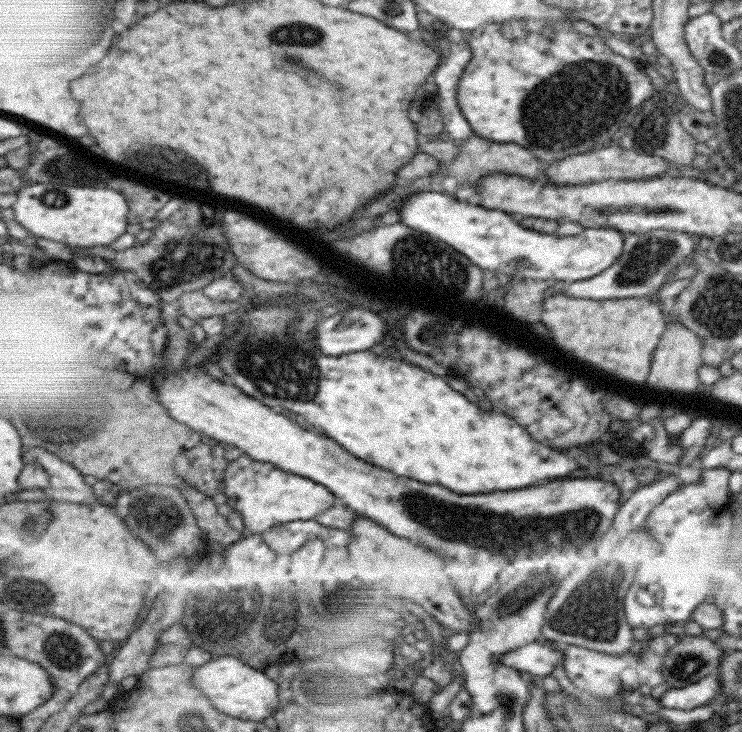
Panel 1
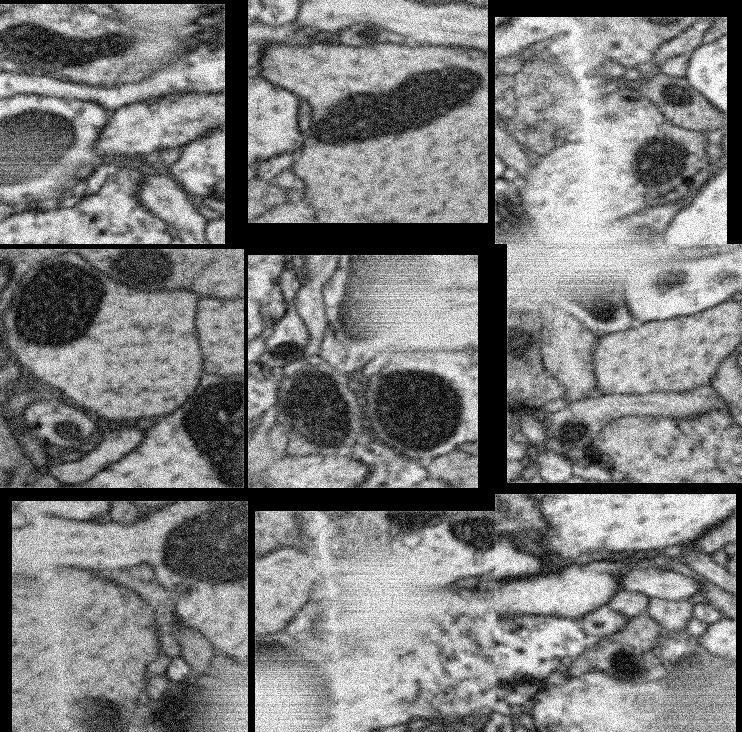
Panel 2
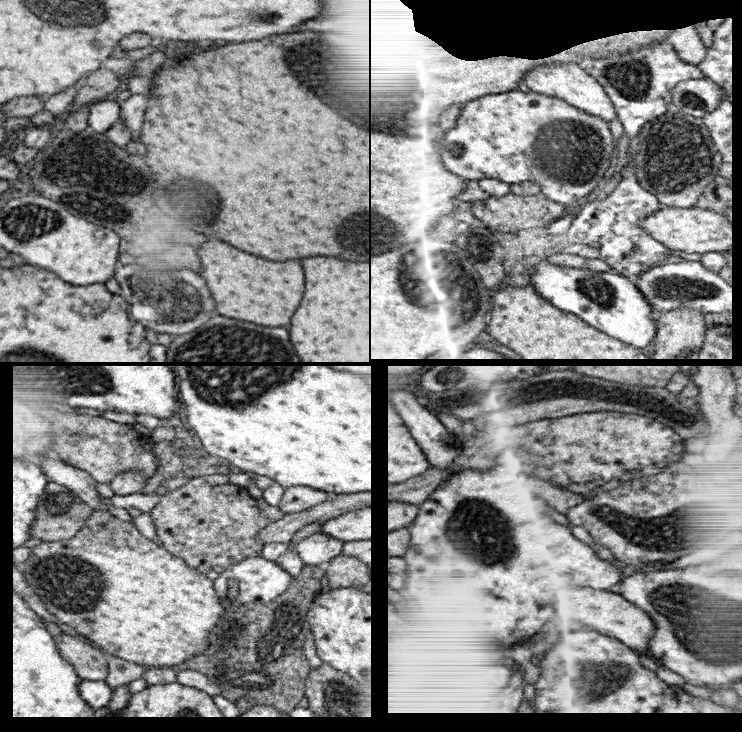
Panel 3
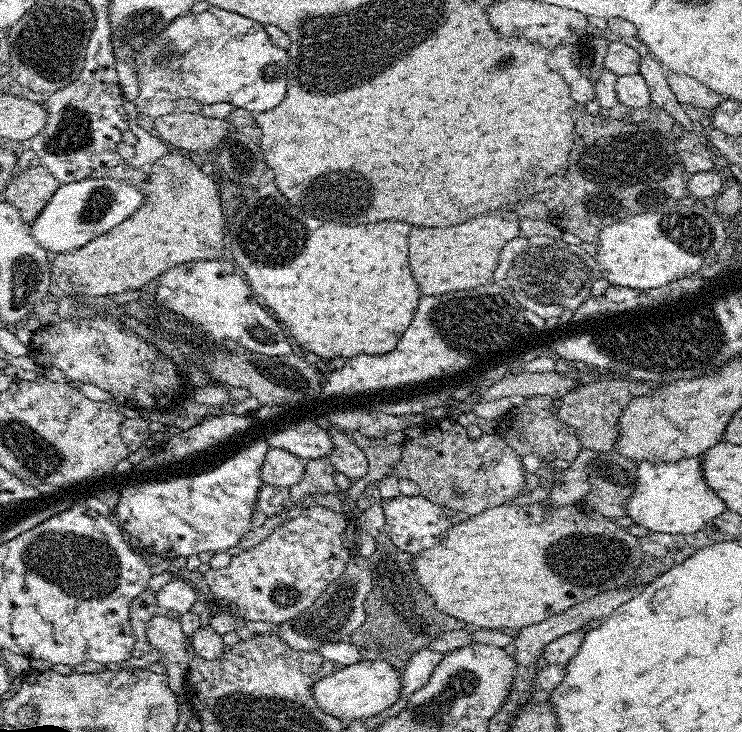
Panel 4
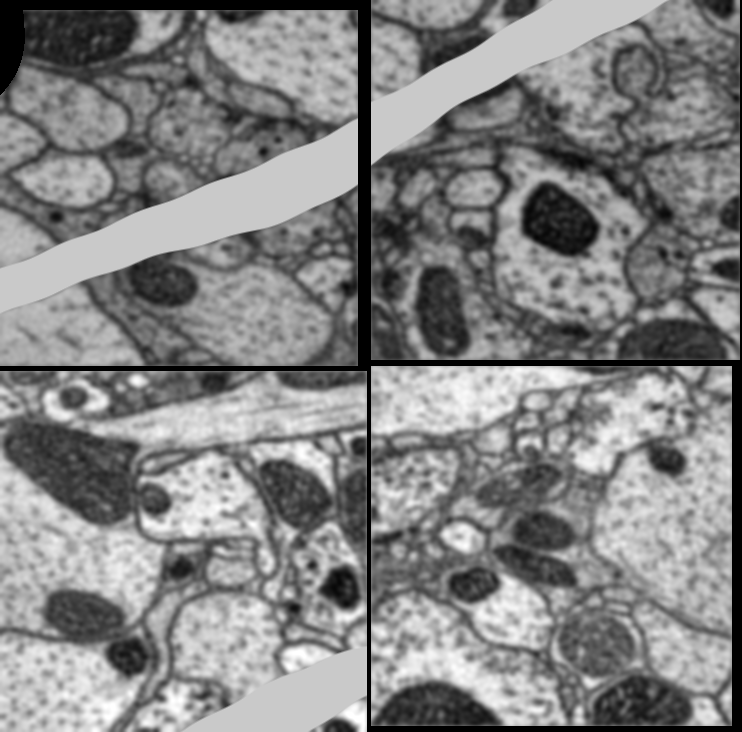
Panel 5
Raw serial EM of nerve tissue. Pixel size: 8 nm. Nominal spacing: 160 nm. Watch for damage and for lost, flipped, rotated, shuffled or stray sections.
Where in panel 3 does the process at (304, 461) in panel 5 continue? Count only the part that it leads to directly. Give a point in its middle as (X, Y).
(569, 82)

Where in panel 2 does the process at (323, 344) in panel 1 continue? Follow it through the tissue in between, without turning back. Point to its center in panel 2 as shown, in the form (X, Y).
(113, 445)

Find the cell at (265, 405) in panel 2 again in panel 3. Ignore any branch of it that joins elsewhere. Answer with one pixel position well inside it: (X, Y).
(727, 127)

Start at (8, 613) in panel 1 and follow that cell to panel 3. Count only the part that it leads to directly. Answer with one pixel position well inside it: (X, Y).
(89, 662)

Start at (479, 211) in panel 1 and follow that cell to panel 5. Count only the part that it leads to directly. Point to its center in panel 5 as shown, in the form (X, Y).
(735, 0)

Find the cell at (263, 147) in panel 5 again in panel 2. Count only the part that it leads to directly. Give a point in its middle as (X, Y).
(535, 103)

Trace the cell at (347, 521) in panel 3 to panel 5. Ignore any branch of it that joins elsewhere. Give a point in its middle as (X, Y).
(479, 188)

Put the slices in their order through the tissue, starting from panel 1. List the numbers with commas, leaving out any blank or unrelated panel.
1, 2, 3, 4, 5

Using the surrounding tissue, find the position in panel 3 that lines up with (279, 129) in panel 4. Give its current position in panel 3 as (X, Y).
(445, 199)

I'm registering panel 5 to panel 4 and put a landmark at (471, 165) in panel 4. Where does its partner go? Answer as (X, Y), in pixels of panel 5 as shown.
(676, 561)

